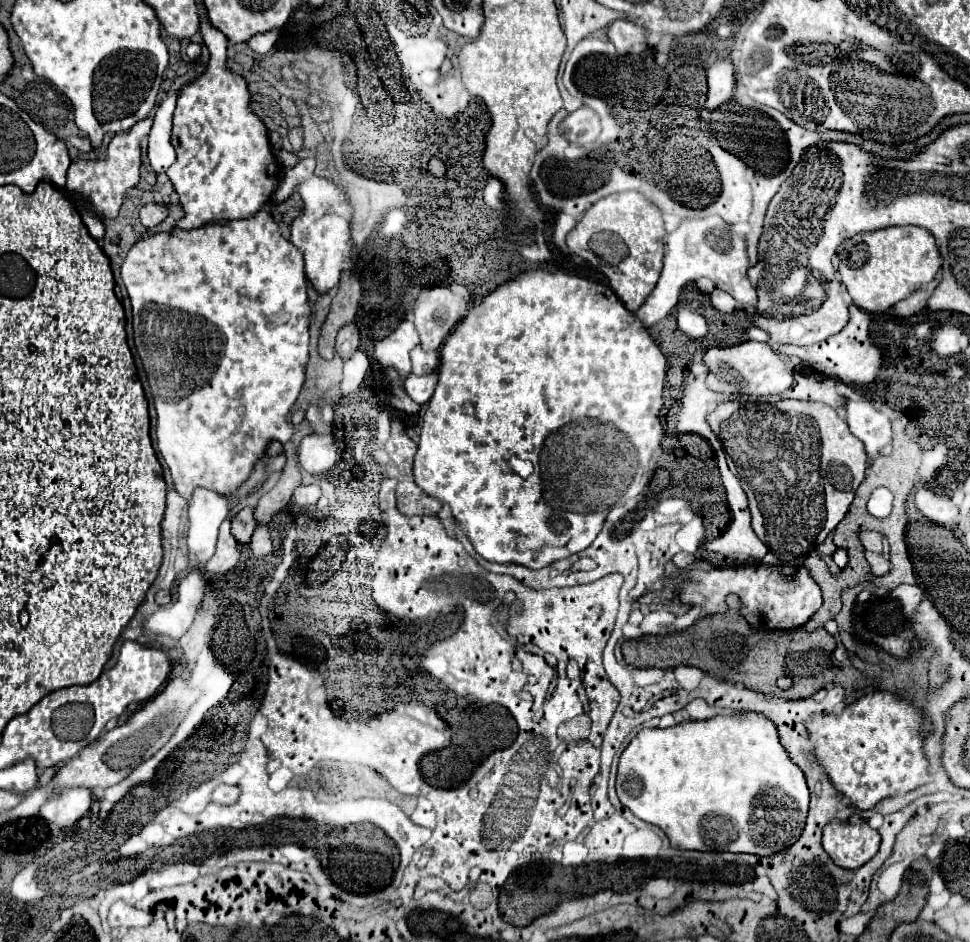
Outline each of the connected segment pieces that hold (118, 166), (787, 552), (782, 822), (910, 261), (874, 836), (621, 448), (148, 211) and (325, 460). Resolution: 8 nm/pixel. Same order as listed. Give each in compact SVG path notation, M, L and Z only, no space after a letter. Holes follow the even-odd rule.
M144 119L136 123L130 131L118 133L112 137L106 157L96 161L74 161L68 167L68 181L64 187L64 193L70 199L78 199L86 205L92 205L96 215L102 219L114 219L120 211L122 197L128 189L132 189L140 179L140 139L150 133L152 119Z
M748 399L718 403L716 409L706 417L710 429L720 437L724 451L730 457L728 465L748 497L752 529L760 537L760 541L768 545L768 555L776 557L762 559L764 565L802 565L808 553L814 551L814 547L822 539L826 539L824 535L828 535L844 519L854 499L844 497L844 505L828 505L828 493L824 493L824 485L820 485L820 429L816 429L816 421L812 421L808 413L820 413L820 403L798 399L764 403L760 399Z
M758 713L716 715L670 729L642 729L620 755L616 793L638 819L660 827L674 849L730 851L758 857L776 855L800 839L810 801L806 779L788 759L774 723Z
M888 227L846 239L838 251L838 273L856 307L884 313L910 293L930 283L942 267L942 255L930 231L920 227Z
M832 821L824 829L822 847L842 869L858 869L878 853L880 835L868 823Z
M528 271L518 279L500 285L492 291L484 301L474 307L466 319L454 329L454 333L446 339L440 353L440 369L438 369L438 387L428 401L426 415L422 417L422 431L414 458L414 480L418 487L434 499L440 499L450 505L458 523L466 527L466 533L474 545L474 549L486 559L494 563L516 563L528 569L542 569L554 561L568 559L574 553L584 551L600 533L606 513L612 509L619 497L632 499L642 493L652 477L650 461L654 455L654 447L662 441L662 425L660 425L660 409L662 409L662 389L666 377L666 357L650 337L648 329L630 313L614 291L608 285L600 285L596 281L588 281L564 271ZM510 457L528 459L534 465L534 473L528 479L516 475L510 467ZM564 499L570 499L570 507L562 509Z
M148 203L140 209L140 221L144 227L152 229L156 225L160 225L164 219L168 217L168 207L166 205L158 205L158 203Z
M306 435L298 447L300 467L312 475L328 471L340 459L340 451L332 435Z

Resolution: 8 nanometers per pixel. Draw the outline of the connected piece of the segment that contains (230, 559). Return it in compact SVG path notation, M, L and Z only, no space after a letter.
M226 517L226 521L220 525L220 535L218 535L218 547L216 553L212 555L212 559L206 563L204 571L208 575L218 575L218 573L226 573L232 571L236 567L240 559L240 549L236 539L230 533L230 517Z

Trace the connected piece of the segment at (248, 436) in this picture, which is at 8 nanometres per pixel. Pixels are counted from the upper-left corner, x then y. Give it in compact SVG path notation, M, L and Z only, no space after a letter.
M270 203L260 209L260 213L228 223L210 223L192 231L172 229L156 233L152 237L140 239L122 263L122 281L128 291L134 315L134 345L144 363L150 391L154 397L154 407L158 415L156 425L156 443L158 449L170 467L176 491L190 501L194 489L204 487L220 493L224 497L232 495L252 473L256 461L266 453L270 441L286 443L294 435L296 427L288 423L288 411L296 403L298 393L304 383L304 373L308 365L308 325L310 325L310 305L306 295L306 275L304 275L304 257L302 253L280 235L276 221L270 215Z

